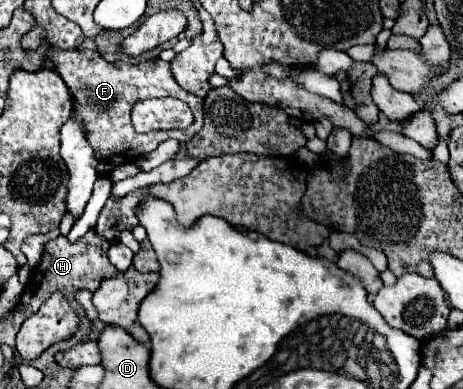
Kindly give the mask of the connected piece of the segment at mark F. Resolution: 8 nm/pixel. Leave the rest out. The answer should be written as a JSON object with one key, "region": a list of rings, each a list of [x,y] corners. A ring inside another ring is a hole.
{"region":[[[75,49],[75,51],[53,51],[51,61],[55,63],[59,75],[63,77],[63,81],[67,83],[67,87],[71,89],[71,93],[75,97],[75,109],[83,117],[83,125],[87,129],[87,139],[89,139],[91,147],[95,149],[95,157],[99,159],[97,169],[99,169],[101,177],[109,175],[117,165],[135,161],[143,153],[157,149],[159,143],[163,143],[171,137],[181,143],[187,143],[203,125],[203,99],[197,95],[191,95],[183,87],[179,87],[169,69],[169,63],[159,57],[145,61],[145,63],[137,63],[137,65],[131,65],[125,61],[109,63],[99,55],[99,51]],[[151,97],[177,97],[177,99],[185,101],[191,107],[195,121],[187,129],[151,131],[145,135],[135,133],[135,129],[131,125],[131,109],[137,101],[151,99]]]}

